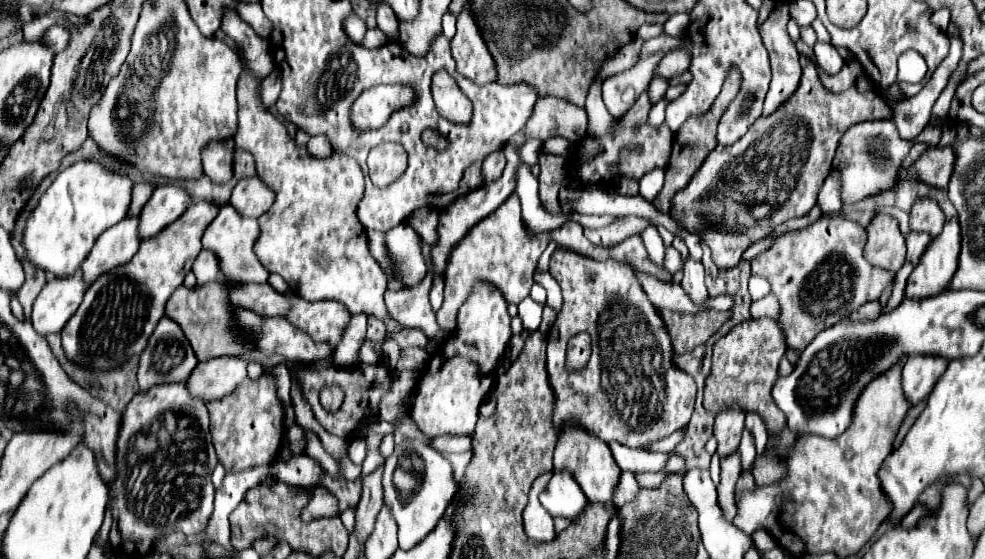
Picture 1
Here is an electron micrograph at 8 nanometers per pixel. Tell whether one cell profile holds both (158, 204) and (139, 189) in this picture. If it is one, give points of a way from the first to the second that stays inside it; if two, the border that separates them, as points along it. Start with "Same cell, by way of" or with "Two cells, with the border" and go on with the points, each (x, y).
Two cells, with the border (138, 217), (140, 210), (144, 207), (144, 204), (146, 204), (146, 202), (148, 202), (148, 200), (150, 199), (152, 192), (155, 190), (155, 187)

